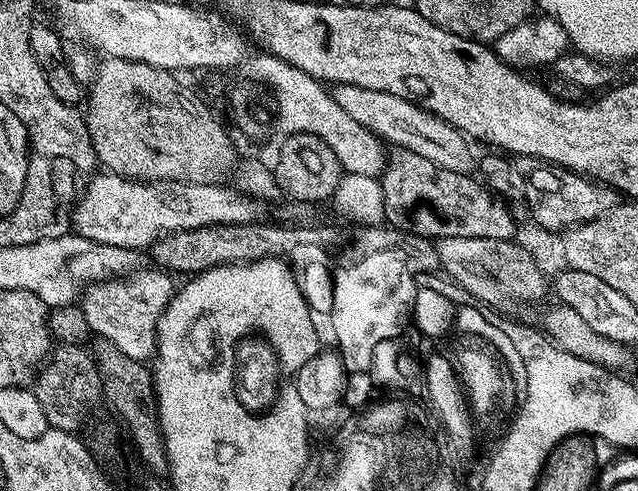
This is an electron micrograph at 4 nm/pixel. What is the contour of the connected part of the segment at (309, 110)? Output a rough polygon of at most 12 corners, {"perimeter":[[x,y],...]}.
{"perimeter":[[264,51],[243,68],[266,85],[289,135],[318,136],[345,173],[377,177],[386,146],[326,86]]}

